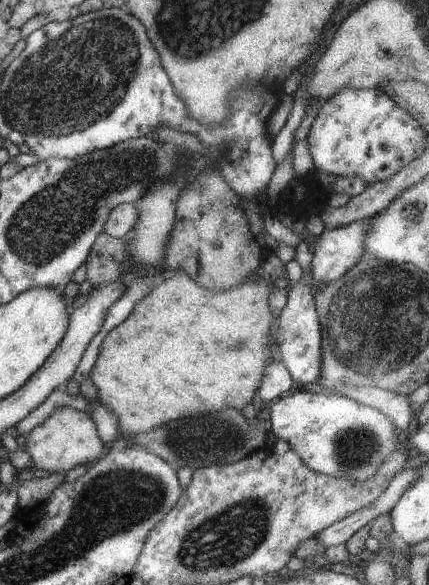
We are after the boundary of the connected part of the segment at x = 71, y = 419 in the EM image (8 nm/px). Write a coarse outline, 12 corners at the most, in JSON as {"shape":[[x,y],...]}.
{"shape":[[69,407],[21,439],[33,464],[64,473],[108,449],[92,417]]}

